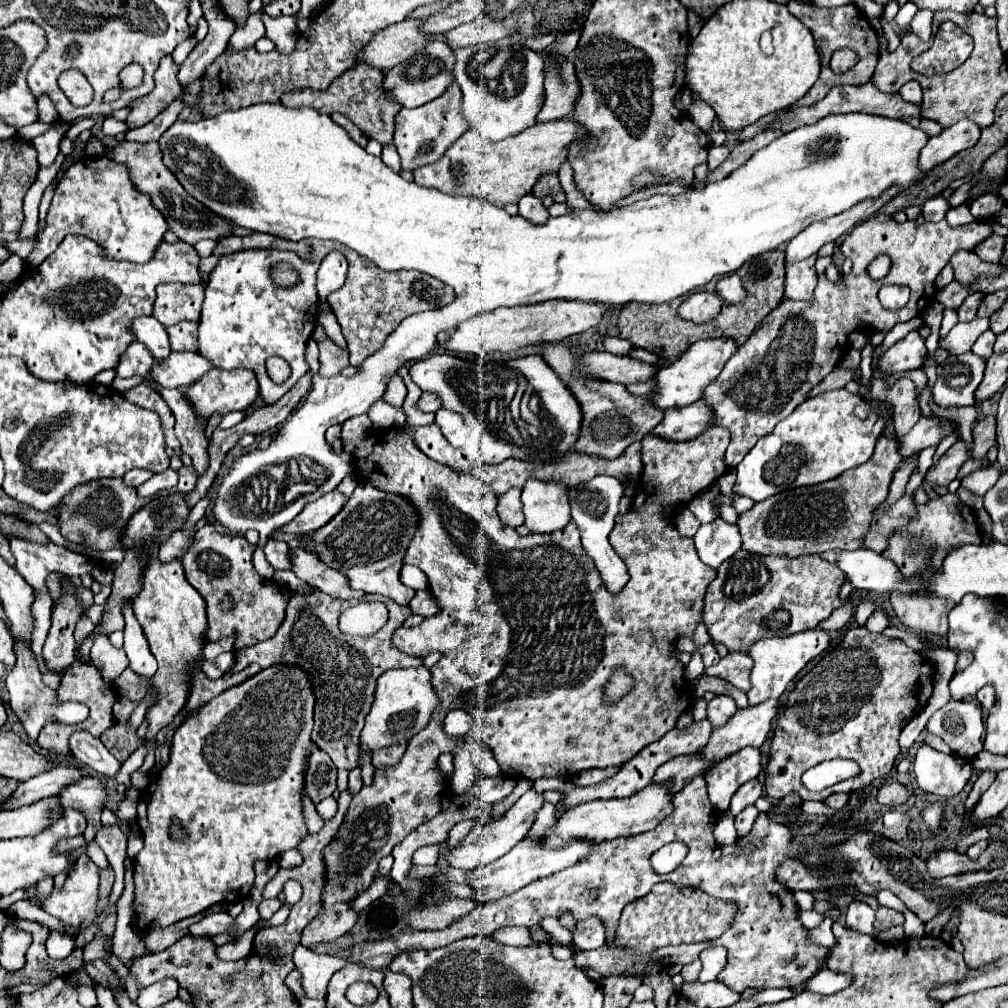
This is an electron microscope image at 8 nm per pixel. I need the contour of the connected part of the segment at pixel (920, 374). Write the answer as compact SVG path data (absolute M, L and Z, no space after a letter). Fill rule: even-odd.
M915 369L915 371L906 371L905 375L915 383L915 391L917 391L917 401L921 399L921 393L923 393L923 389L927 387L927 375L925 375L925 371L921 371L921 369Z

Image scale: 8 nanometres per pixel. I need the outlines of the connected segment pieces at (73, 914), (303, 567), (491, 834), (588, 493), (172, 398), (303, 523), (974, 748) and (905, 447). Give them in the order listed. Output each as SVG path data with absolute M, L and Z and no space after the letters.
M87 845L81 847L81 855L77 859L75 873L71 873L71 877L67 877L63 889L61 891L53 889L53 893L41 903L43 911L61 919L65 925L75 927L79 933L83 933L89 925L93 925L93 921L97 919L97 903L99 903L99 871L101 869L89 859L85 849L87 849Z
M295 547L289 551L289 559L291 559L291 571L305 583L317 587L319 591L335 597L335 599L359 599L363 597L365 593L363 591L353 591L349 585L347 585L347 579L341 575L341 573L335 573L333 569L327 569L325 565L321 565L321 561L301 549L301 547Z
M529 789L525 795L521 795L521 799L497 821L487 823L487 825L479 825L477 829L473 829L459 847L451 849L447 853L447 861L451 867L459 867L459 869L477 869L479 865L487 865L499 857L503 857L507 851L511 851L515 847L515 843L519 843L525 833L529 831L529 827L533 825L539 809L543 807L543 795L537 793L535 789Z
M597 475L587 485L571 487L567 491L569 503L571 503L571 517L573 517L579 533L581 533L583 547L593 557L593 561L595 561L599 573L601 573L601 579L611 593L617 593L627 583L625 563L617 557L617 553L613 551L613 547L609 545L609 539L607 539L613 525L615 525L615 517L617 517L617 511L619 511L617 505L619 505L623 491L625 491L623 485L615 477L609 477L609 475Z
M145 377L145 379L157 389L157 393L171 407L171 411L177 419L175 435L181 441L181 449L193 459L193 467L195 467L197 475L203 477L209 469L209 453L207 453L209 439L205 437L207 419L199 417L195 413L195 407L191 405L191 401L187 401L187 395L181 389L167 389L167 387L161 387L159 383L155 383L151 377Z
M337 489L329 491L327 495L319 497L311 505L305 505L305 509L299 513L299 517L295 517L295 521L285 525L281 531L287 531L287 533L311 533L313 529L319 529L327 521L331 521L331 517L335 517L335 513L339 513L339 509L347 503L347 499L349 497L343 495Z
M951 699L929 719L927 731L939 735L959 757L971 759L983 749L983 713L977 701Z
M921 417L919 423L911 429L911 433L907 437L899 439L899 453L903 459L907 459L911 453L921 451L925 447L937 445L941 439L945 439L951 433L959 431L959 423L947 417Z

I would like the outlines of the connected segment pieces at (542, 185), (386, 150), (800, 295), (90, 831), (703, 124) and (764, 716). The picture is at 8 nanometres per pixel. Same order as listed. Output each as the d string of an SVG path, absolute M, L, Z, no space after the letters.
M545 175L537 181L537 185L533 187L531 195L543 199L543 197L553 197L555 203L563 203L565 201L565 193L561 189L561 183L557 179L557 175Z
M385 145L382 149L381 159L393 171L399 173L401 170L400 157L394 145Z
M809 257L795 265L787 265L787 273L785 273L785 297L787 299L813 301L815 287L817 287L815 257Z
M85 777L83 781L77 781L75 785L69 785L59 795L59 801L63 801L63 807L77 809L87 819L87 829L83 833L85 841L93 841L95 833L101 829L101 811L109 803L109 789L99 777Z
M693 95L693 103L691 103L691 107L687 109L687 113L689 113L689 117L693 119L693 123L695 123L701 131L705 131L705 133L711 131L711 125L713 125L713 121L715 121L715 111L713 111L705 101L701 101L699 97Z
M763 701L759 705L739 709L727 725L713 731L703 753L707 759L723 759L743 747L761 747L771 731L771 723L779 713L779 701Z

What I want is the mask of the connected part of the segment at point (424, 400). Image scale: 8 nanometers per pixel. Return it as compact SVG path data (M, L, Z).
M422 393L419 401L417 401L417 409L419 411L429 411L429 413L433 413L433 411L437 411L441 405L439 405L439 399L435 397L435 395L431 395L431 393Z

